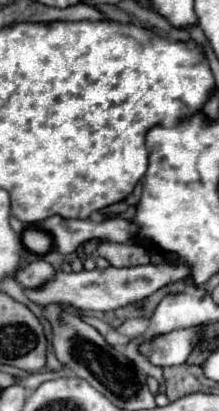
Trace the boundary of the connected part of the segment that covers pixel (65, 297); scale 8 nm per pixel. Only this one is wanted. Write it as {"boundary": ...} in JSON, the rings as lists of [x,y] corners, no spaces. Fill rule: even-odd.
{"boundary":[[[147,264],[147,266],[135,266],[135,268],[105,268],[105,270],[83,270],[83,272],[57,272],[55,274],[55,280],[45,284],[43,288],[37,288],[37,290],[25,290],[25,294],[45,306],[45,304],[67,304],[67,306],[73,306],[77,310],[115,310],[115,308],[121,308],[121,306],[127,306],[131,302],[137,302],[137,300],[143,300],[147,298],[149,294],[153,294],[155,290],[171,284],[171,282],[177,282],[177,280],[183,280],[189,276],[189,268],[185,264],[177,264],[177,266],[171,266],[171,264]]]}

